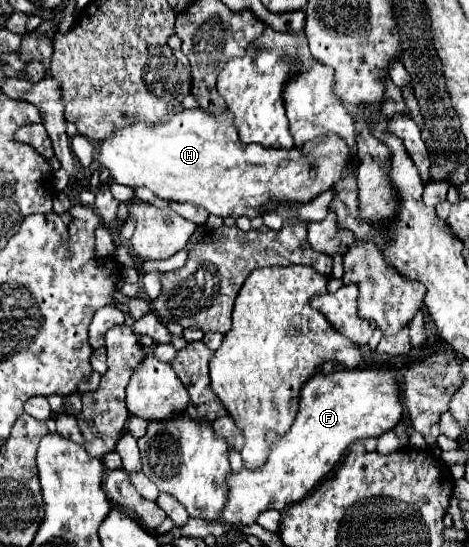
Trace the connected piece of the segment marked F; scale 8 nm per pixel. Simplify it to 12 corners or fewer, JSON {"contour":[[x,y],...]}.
{"contour":[[389,369],[309,377],[267,463],[229,477],[219,523],[295,505],[349,445],[401,417]]}

